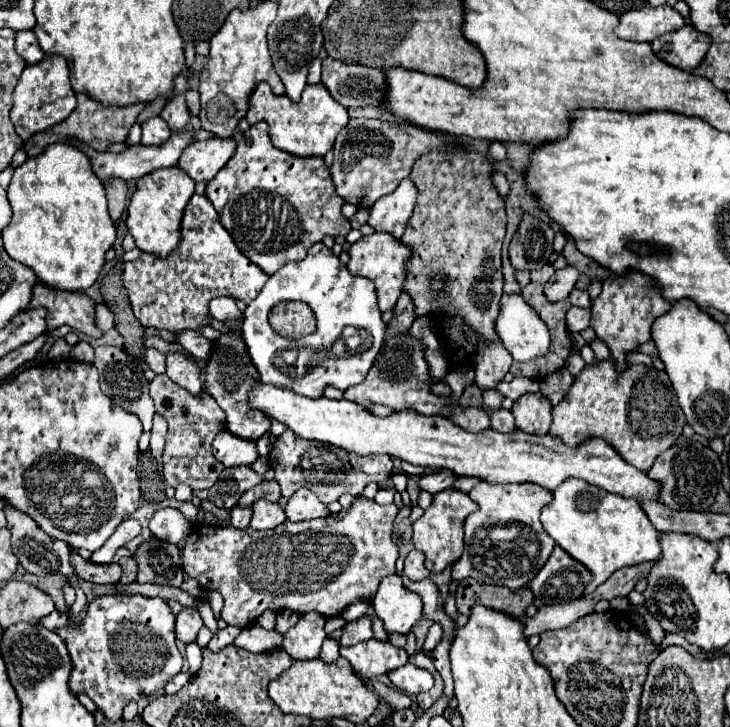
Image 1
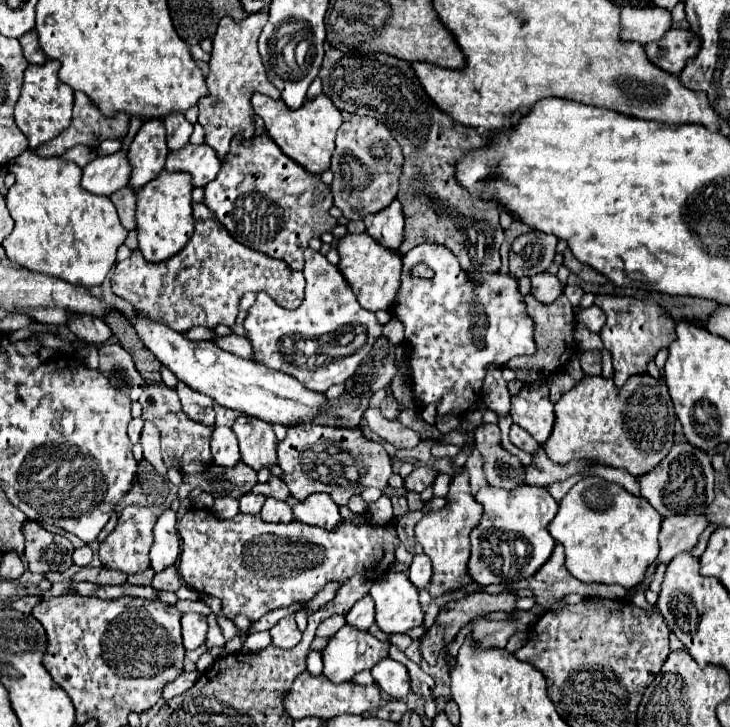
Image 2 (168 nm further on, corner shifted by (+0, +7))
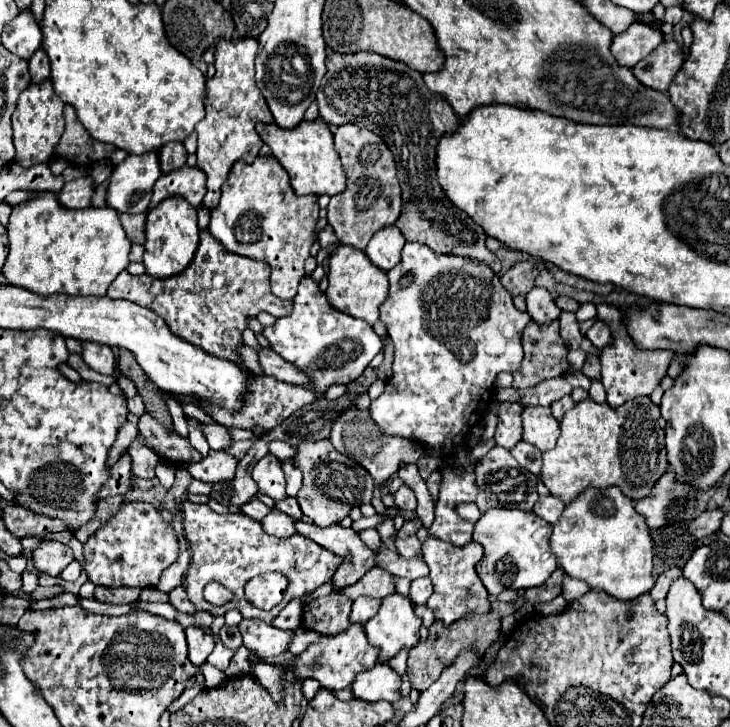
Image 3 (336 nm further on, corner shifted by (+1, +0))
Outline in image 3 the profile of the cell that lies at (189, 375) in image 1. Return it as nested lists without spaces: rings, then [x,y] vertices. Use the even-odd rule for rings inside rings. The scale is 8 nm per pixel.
[[[187,416],[187,424],[189,424],[189,440],[191,440],[193,448],[197,448],[201,452],[201,456],[207,456],[209,444],[207,444],[207,438],[201,430],[203,424],[197,418],[191,418],[191,416]]]

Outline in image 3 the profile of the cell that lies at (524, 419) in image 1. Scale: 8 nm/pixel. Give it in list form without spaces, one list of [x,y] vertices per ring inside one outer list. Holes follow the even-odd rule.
[[[527,406],[521,414],[523,418],[523,440],[547,452],[555,446],[559,438],[559,422],[543,406]]]

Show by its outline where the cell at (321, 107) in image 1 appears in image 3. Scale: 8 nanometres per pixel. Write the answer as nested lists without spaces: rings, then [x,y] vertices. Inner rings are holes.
[[[317,118],[313,122],[303,120],[297,128],[285,130],[279,128],[275,122],[271,124],[259,124],[257,122],[257,132],[265,144],[269,144],[271,154],[281,162],[281,166],[287,170],[291,178],[291,188],[301,196],[301,194],[339,194],[345,190],[345,174],[339,162],[339,154],[333,144],[333,134],[329,126],[325,124],[323,118]]]

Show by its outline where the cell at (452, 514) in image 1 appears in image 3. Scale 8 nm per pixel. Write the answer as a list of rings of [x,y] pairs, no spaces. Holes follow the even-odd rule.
[[[427,536],[427,540],[423,542],[423,560],[431,570],[429,576],[431,576],[433,588],[435,588],[427,606],[433,610],[435,618],[441,620],[443,624],[451,624],[469,612],[483,614],[489,610],[491,604],[487,600],[487,590],[483,588],[483,584],[475,572],[475,564],[481,556],[483,556],[483,548],[475,540],[471,540],[463,548],[449,544],[449,542],[443,542],[435,536]]]

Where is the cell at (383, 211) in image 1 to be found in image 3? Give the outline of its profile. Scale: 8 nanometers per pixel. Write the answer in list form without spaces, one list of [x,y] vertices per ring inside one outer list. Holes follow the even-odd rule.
[[[385,226],[369,240],[365,254],[375,262],[381,270],[391,270],[401,260],[401,250],[405,246],[405,236],[395,226]]]

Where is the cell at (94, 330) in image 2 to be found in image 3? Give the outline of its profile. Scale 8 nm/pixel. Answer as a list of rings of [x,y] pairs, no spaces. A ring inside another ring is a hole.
[[[81,342],[81,346],[83,346],[81,356],[93,370],[101,374],[115,372],[115,354],[111,348],[107,348],[105,344],[95,344],[95,342]]]

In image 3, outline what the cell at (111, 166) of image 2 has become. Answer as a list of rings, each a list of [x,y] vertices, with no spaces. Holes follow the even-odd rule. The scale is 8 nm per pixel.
[[[77,178],[73,182],[67,182],[61,192],[59,192],[59,200],[63,206],[67,208],[87,208],[91,206],[91,198],[95,194],[95,184],[93,178]]]

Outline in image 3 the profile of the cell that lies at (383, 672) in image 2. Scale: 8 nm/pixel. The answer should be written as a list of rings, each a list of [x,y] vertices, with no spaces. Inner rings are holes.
[[[377,664],[373,670],[361,672],[353,682],[355,698],[377,702],[387,700],[397,704],[401,700],[401,676],[389,664]]]

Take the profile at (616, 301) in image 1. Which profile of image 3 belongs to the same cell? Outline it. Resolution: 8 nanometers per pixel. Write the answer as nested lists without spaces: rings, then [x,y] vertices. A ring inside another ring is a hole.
[[[599,304],[597,306],[597,318],[601,318],[611,328],[611,344],[607,344],[601,350],[601,382],[607,390],[607,402],[611,406],[621,406],[627,400],[633,400],[635,396],[649,396],[661,382],[661,378],[667,374],[667,366],[673,358],[673,350],[643,350],[639,348],[631,336],[627,334],[623,312],[619,308]]]

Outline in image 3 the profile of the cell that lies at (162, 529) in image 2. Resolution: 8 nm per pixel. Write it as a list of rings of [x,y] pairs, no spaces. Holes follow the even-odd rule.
[[[183,550],[183,552],[179,552],[177,560],[175,560],[169,568],[163,570],[161,580],[159,580],[159,584],[157,584],[157,588],[159,588],[161,592],[169,592],[171,588],[183,584],[183,574],[185,574],[185,570],[187,570],[187,566],[189,566],[189,558],[191,558],[189,552]]]

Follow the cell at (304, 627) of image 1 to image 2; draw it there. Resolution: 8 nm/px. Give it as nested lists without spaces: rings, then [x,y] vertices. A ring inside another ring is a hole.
[[[286,615],[284,619],[280,619],[280,621],[270,629],[270,637],[272,637],[272,643],[274,643],[276,647],[292,649],[292,647],[296,647],[296,645],[300,643],[302,631],[298,629],[294,615]]]

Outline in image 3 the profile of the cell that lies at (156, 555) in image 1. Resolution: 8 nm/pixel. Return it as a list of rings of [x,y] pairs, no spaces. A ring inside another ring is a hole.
[[[177,586],[169,592],[169,604],[173,604],[179,612],[189,612],[189,614],[195,612],[195,606],[189,602],[187,592],[185,592],[183,586]]]

